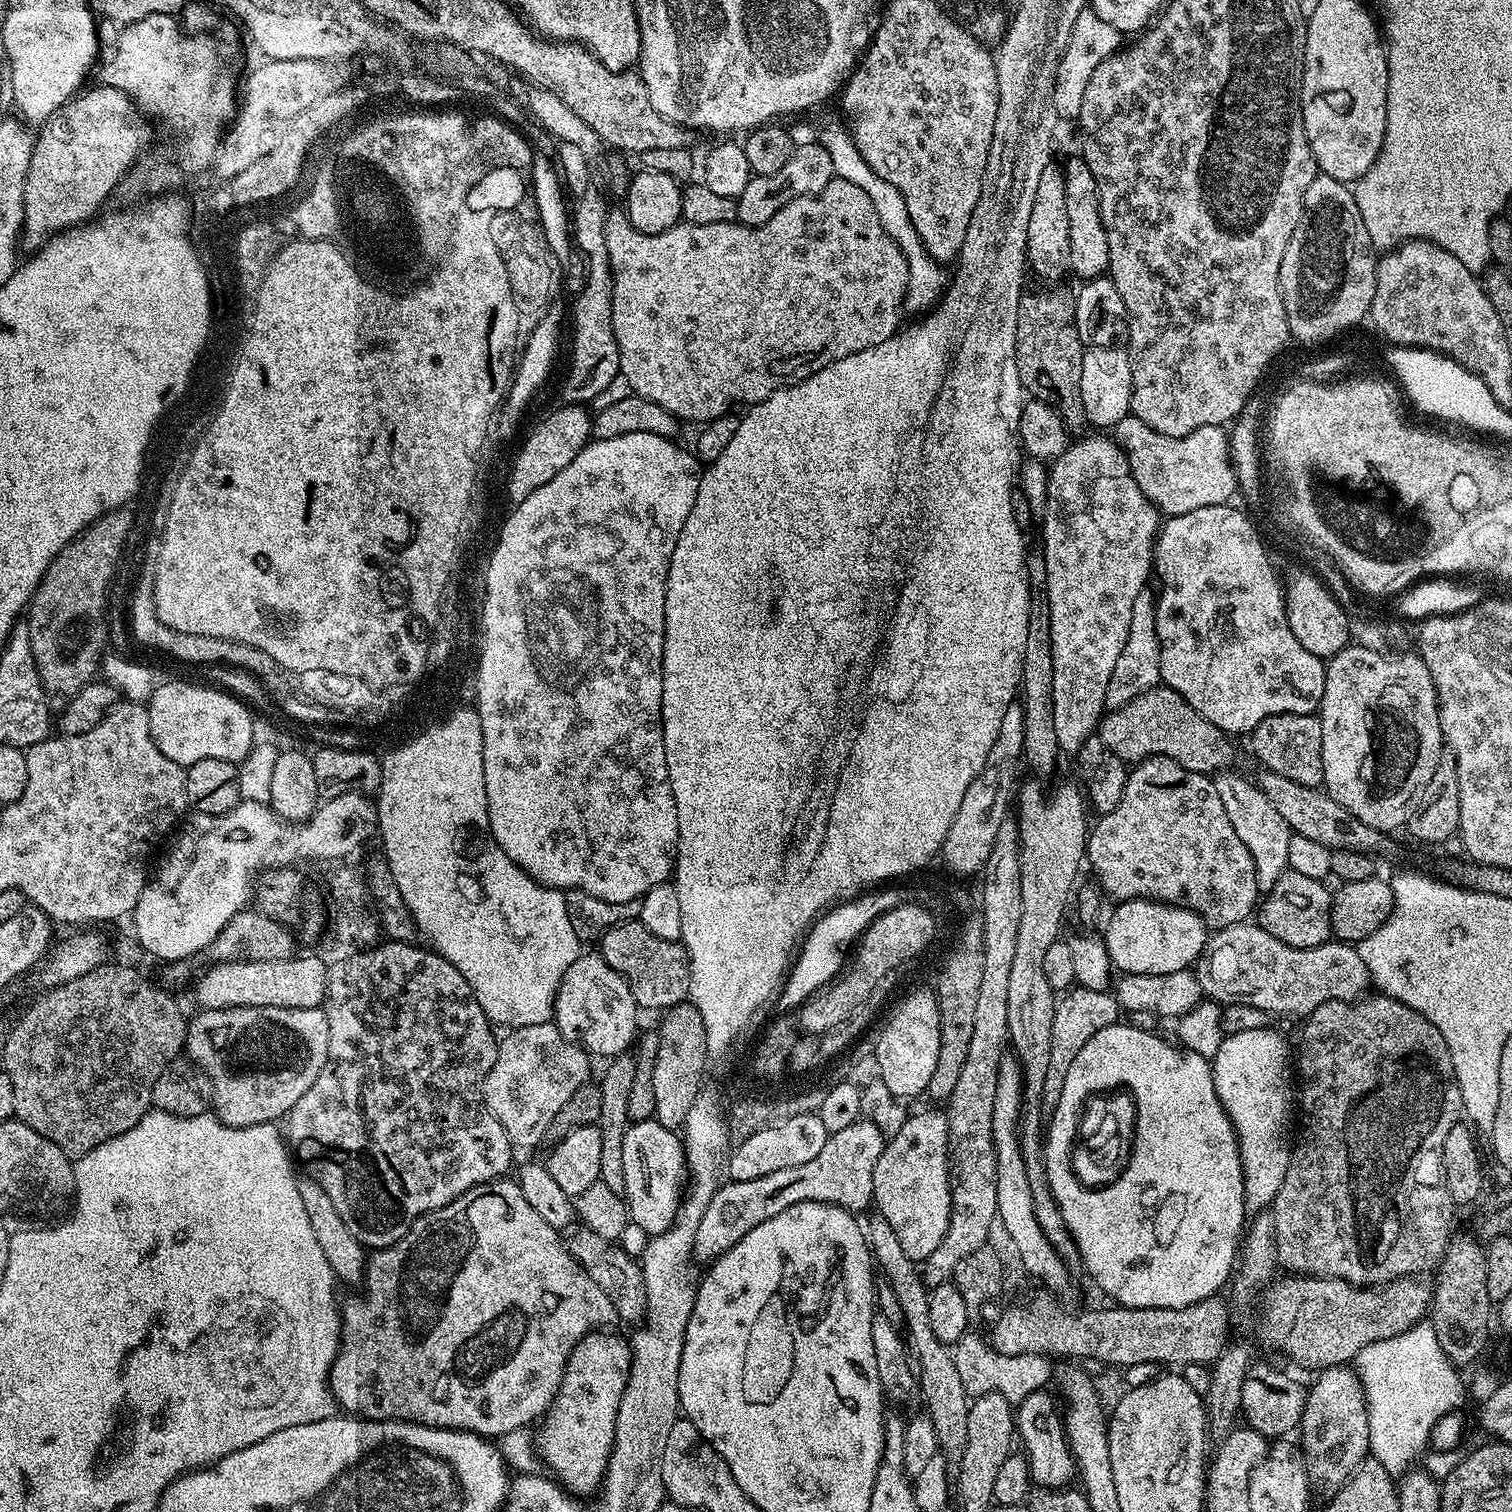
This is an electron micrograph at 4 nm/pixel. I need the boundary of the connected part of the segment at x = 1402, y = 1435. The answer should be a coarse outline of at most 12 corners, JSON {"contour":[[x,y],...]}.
{"contour":[[1431,1322],[1366,1346],[1368,1450],[1415,1465],[1465,1381]]}

